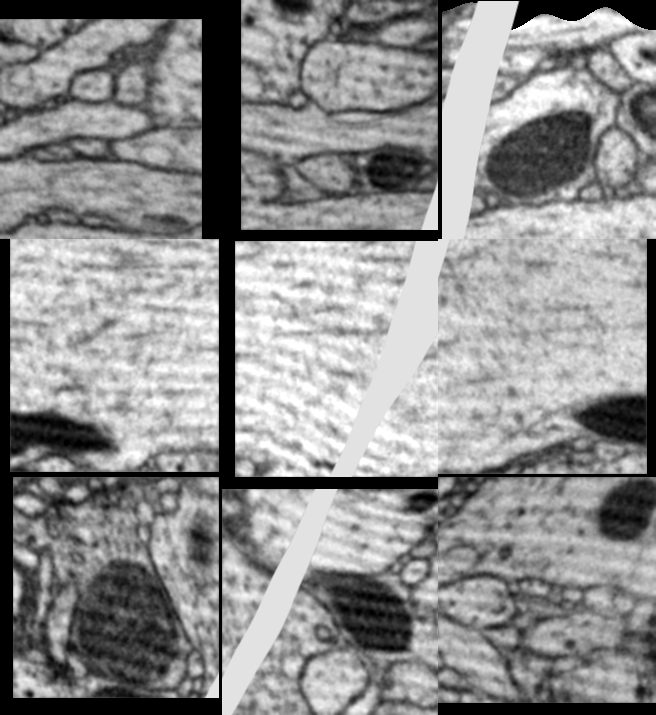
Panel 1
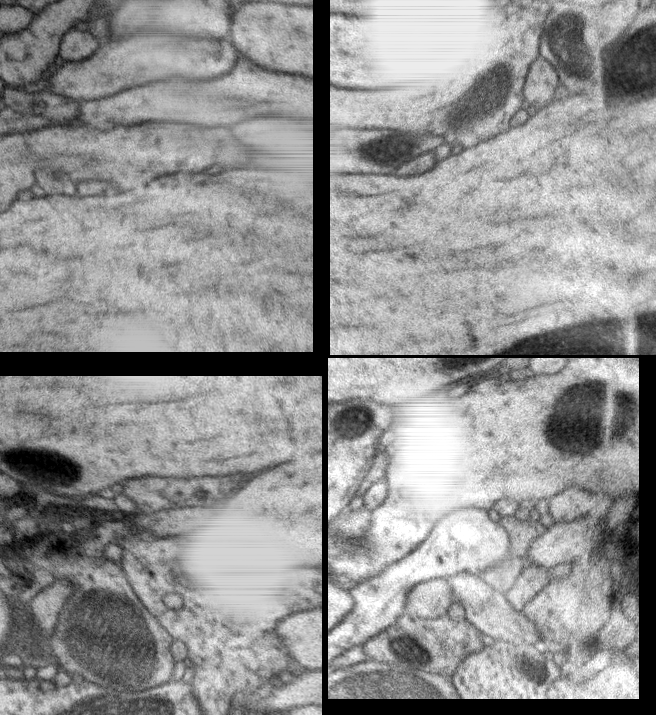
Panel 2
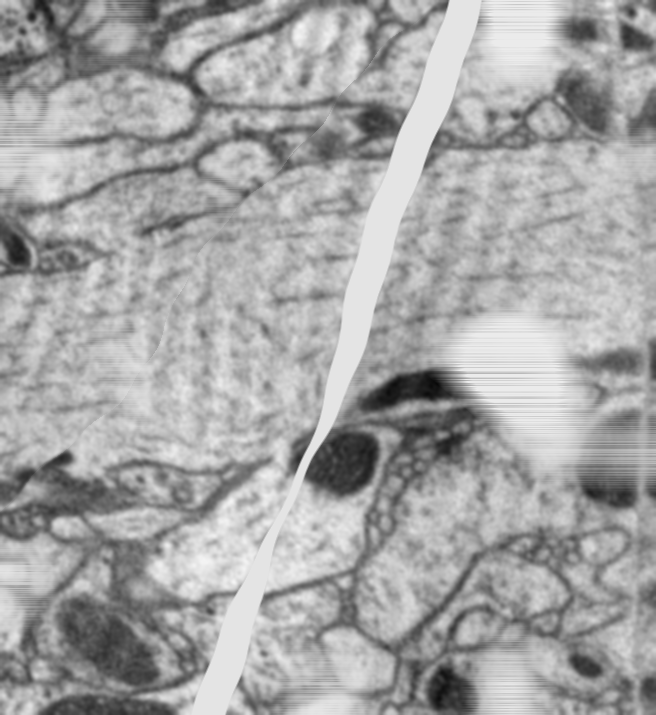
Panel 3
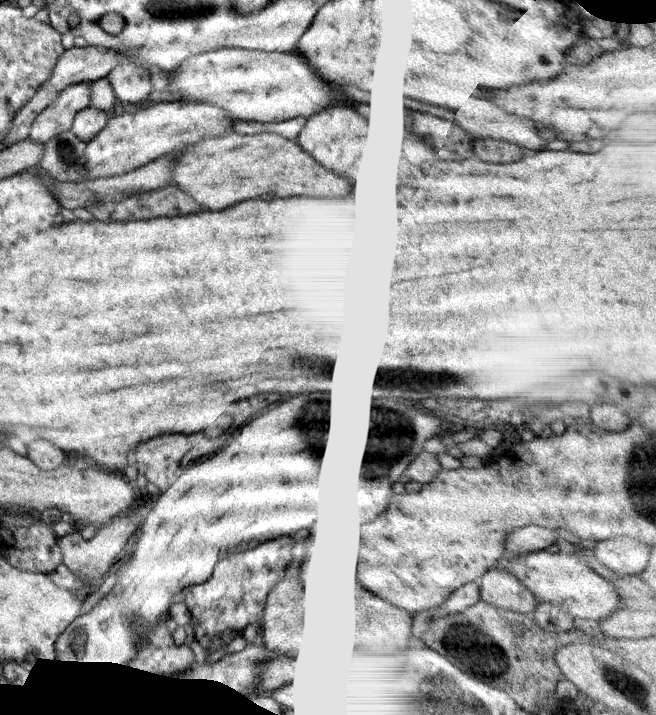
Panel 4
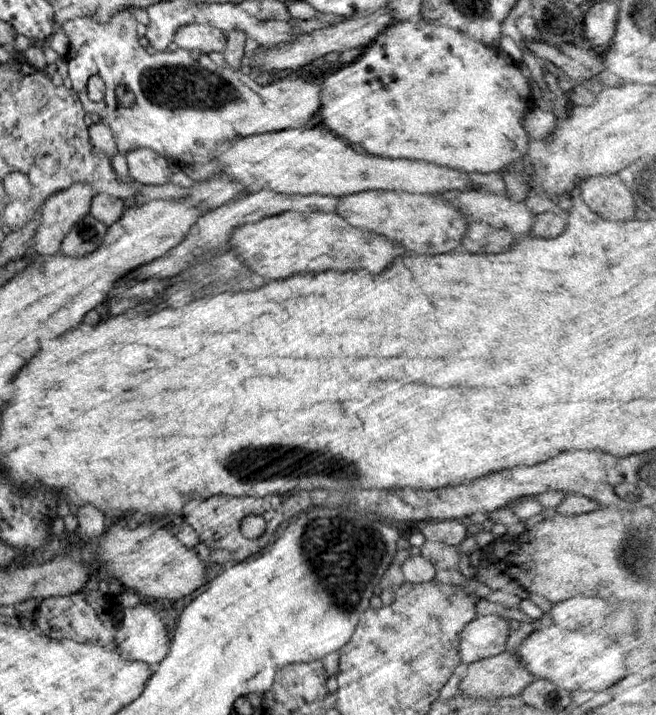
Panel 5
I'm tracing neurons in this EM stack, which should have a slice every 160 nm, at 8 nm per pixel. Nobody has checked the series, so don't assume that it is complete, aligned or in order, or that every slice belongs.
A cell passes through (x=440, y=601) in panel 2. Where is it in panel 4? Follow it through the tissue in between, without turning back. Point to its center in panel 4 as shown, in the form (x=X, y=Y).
(x=500, y=588)

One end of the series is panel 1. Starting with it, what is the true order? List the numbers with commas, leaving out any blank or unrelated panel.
1, 2, 3, 4, 5

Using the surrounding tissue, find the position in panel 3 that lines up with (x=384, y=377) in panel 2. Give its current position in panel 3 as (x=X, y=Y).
(x=406, y=392)

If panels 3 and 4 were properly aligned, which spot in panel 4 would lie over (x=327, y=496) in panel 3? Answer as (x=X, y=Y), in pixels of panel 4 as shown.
(x=375, y=455)

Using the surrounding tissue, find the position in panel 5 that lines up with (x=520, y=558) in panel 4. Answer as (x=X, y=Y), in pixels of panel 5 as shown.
(x=496, y=648)

